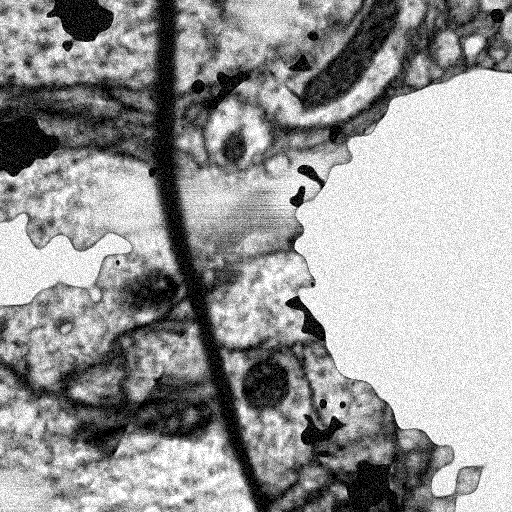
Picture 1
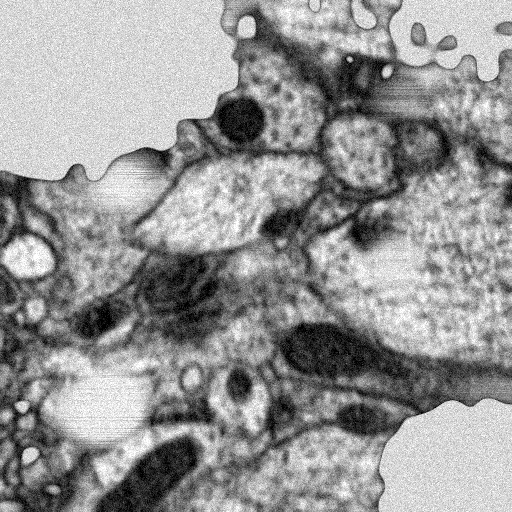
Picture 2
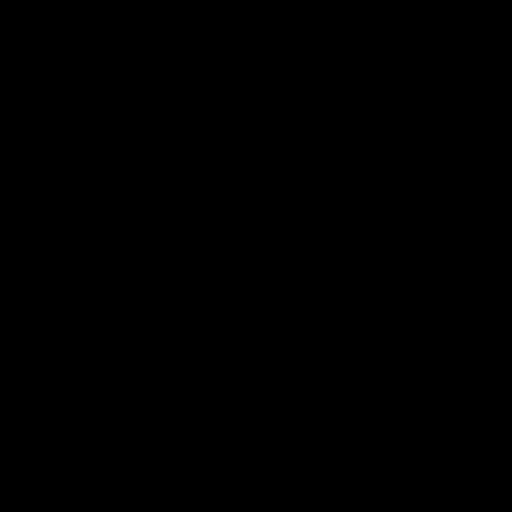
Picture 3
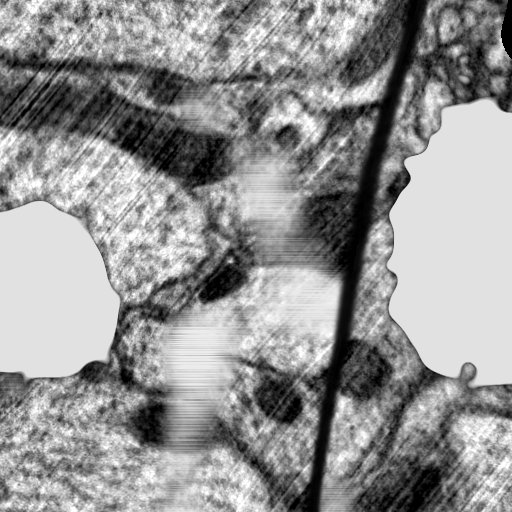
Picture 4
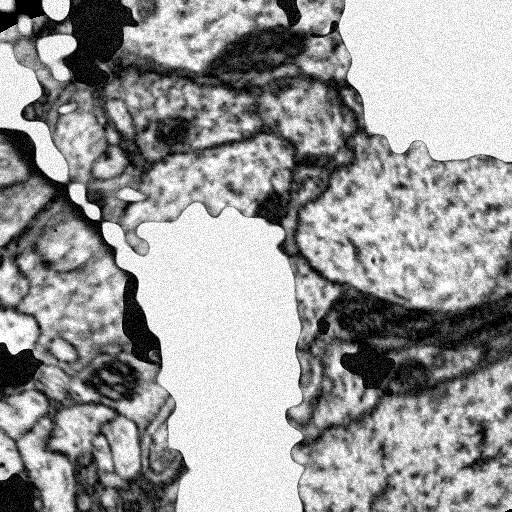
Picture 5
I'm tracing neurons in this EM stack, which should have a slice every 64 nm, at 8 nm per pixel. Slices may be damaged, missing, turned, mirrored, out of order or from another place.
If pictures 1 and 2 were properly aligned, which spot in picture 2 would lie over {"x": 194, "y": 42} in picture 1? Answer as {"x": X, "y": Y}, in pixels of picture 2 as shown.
{"x": 292, "y": 483}

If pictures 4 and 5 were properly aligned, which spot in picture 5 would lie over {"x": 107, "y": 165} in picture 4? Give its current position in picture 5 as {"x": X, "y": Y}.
{"x": 428, "y": 288}

